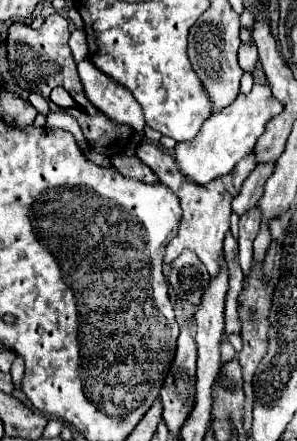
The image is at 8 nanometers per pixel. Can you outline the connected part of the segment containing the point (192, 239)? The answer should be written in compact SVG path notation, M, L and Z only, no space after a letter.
M143 142L139 148L137 148L137 158L147 164L159 178L159 182L167 184L167 188L171 188L181 206L183 206L183 216L181 216L181 222L179 222L179 232L177 236L167 244L167 250L165 250L164 264L170 265L183 250L193 250L199 260L207 266L211 278L217 276L219 268L221 268L221 260L223 260L223 238L225 234L229 232L229 218L231 218L231 200L239 194L241 190L241 184L243 180L249 176L249 172L255 168L255 160L253 160L253 154L249 154L245 160L237 162L237 168L227 174L227 176L221 176L217 180L211 180L209 184L201 186L193 180L189 180L187 176L181 174L181 170L177 168L177 162L171 154L163 152L159 146L155 144L149 144L149 142Z

